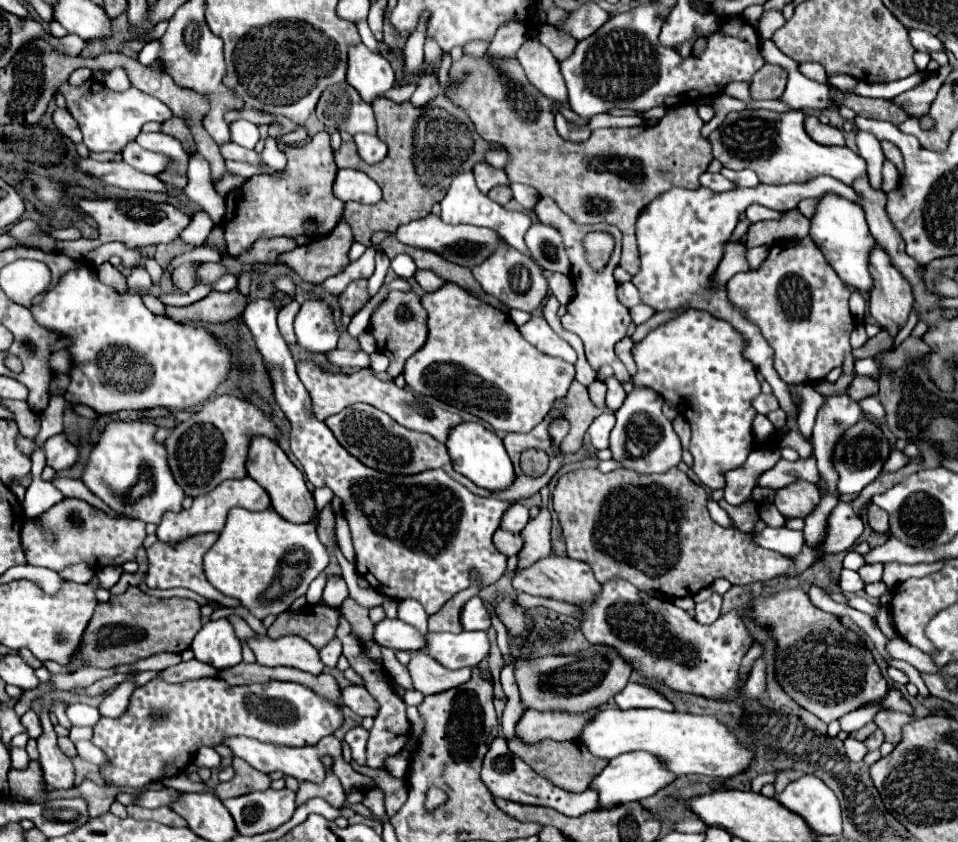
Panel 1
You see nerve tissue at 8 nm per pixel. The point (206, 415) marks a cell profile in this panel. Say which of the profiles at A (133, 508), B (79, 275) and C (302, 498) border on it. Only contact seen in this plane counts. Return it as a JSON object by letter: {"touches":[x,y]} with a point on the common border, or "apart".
{"A":{"touches":[171,470]},"B":{"touches":[207,401]},"C":{"touches":[249,446]}}

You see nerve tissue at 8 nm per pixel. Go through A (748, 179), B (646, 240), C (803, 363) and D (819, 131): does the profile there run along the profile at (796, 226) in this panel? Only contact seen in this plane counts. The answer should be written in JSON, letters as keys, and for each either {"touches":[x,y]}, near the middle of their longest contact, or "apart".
{"A":"apart","B":{"touches":[788,209]},"C":{"touches":[788,240]},"D":"apart"}

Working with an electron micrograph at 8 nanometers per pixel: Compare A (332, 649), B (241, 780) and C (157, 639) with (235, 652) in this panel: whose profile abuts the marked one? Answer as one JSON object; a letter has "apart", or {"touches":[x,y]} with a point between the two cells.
{"A":"apart","B":"apart","C":{"touches":[195,635]}}

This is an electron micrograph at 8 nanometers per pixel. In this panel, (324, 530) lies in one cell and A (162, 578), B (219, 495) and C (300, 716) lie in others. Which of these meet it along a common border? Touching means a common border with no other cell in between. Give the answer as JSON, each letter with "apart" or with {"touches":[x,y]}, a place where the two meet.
{"A":"apart","B":"apart","C":"apart"}

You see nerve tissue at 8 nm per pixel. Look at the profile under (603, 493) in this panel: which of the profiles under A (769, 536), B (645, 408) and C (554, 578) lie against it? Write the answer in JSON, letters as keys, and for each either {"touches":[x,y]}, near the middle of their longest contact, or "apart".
{"A":{"touches":[770,549]},"B":{"touches":[646,474]},"C":{"touches":[589,567]}}

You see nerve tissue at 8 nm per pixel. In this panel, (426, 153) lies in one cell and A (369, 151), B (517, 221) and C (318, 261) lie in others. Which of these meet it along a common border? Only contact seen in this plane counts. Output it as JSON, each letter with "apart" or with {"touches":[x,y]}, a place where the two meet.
{"A":{"touches":[363,159]},"B":{"touches":[451,182]},"C":{"touches":[349,227]}}

